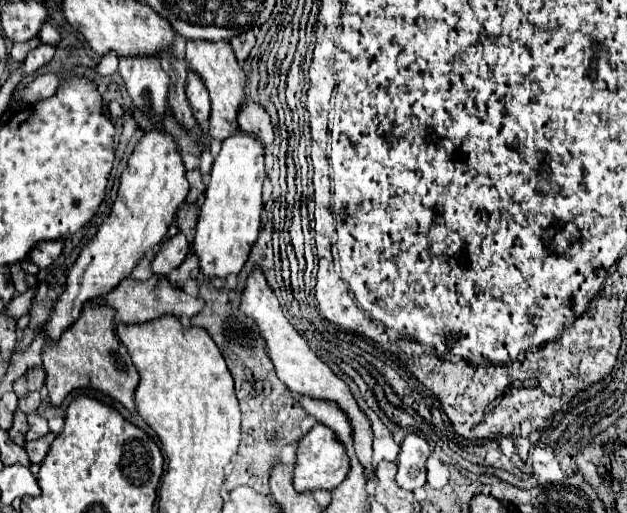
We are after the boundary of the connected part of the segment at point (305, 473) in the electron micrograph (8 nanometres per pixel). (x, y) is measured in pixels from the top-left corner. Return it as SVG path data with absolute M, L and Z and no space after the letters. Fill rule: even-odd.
M316 423L300 441L298 441L298 451L296 451L296 467L292 473L292 485L296 491L314 491L314 489L334 489L340 485L342 479L346 479L350 471L350 461L346 455L344 445L336 439L334 431L328 427Z

